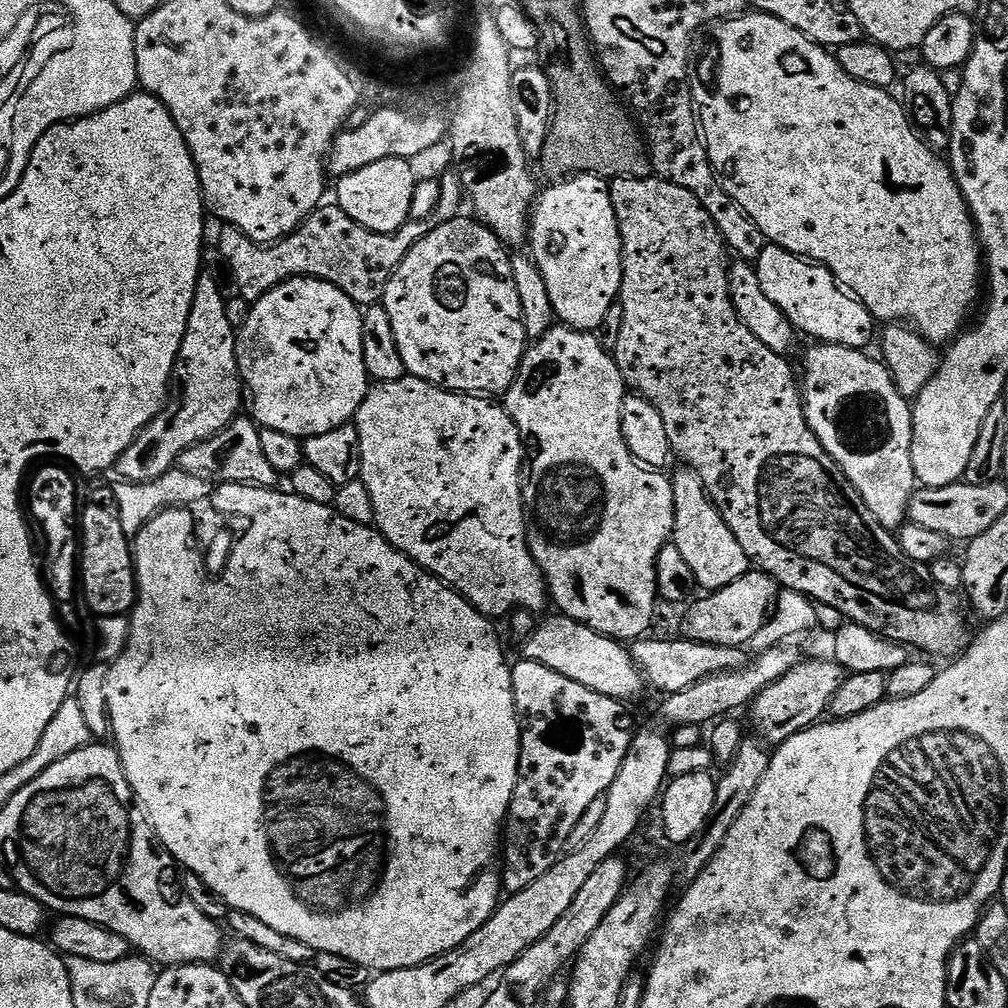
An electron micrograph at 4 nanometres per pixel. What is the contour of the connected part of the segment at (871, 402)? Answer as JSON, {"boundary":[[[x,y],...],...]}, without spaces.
{"boundary":[[[816,342],[811,346],[804,356],[804,376],[802,372],[804,416],[808,426],[858,490],[862,502],[870,506],[870,514],[874,514],[884,528],[899,529],[908,520],[908,503],[918,487],[912,461],[912,404],[897,390],[883,359],[876,357],[875,360],[867,356],[867,351],[841,344]]]}

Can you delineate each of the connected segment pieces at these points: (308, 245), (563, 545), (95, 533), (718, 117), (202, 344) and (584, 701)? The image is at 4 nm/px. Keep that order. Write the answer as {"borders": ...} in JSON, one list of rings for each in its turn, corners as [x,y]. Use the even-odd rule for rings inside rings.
{"borders":[[[[448,170],[448,173],[440,180],[440,201],[434,214],[430,214],[430,218],[425,220],[410,218],[396,232],[378,234],[374,230],[366,230],[366,226],[354,222],[354,218],[350,218],[350,214],[346,214],[346,210],[342,210],[339,204],[325,202],[319,208],[315,208],[285,240],[280,240],[277,244],[267,246],[255,244],[249,236],[242,234],[242,230],[227,226],[221,227],[218,251],[224,255],[224,260],[228,264],[231,283],[236,283],[235,291],[250,305],[256,304],[258,298],[262,298],[267,292],[277,288],[284,280],[292,280],[295,276],[309,276],[315,280],[325,280],[338,286],[357,306],[371,306],[383,301],[384,287],[388,285],[390,278],[406,258],[406,254],[410,254],[413,246],[422,242],[422,238],[426,238],[426,234],[430,234],[440,224],[457,219],[461,215],[460,203],[465,203],[465,200],[466,193],[464,187],[460,185],[460,177],[455,171]]],[[[553,326],[546,334],[542,334],[525,351],[524,361],[520,364],[520,372],[515,382],[506,393],[506,411],[508,417],[516,423],[520,439],[526,448],[526,467],[522,472],[524,489],[524,510],[528,522],[528,549],[536,559],[537,566],[544,571],[544,583],[548,585],[551,603],[557,604],[563,615],[571,620],[590,626],[603,636],[621,642],[635,642],[649,635],[648,627],[656,616],[658,593],[656,590],[656,563],[658,554],[669,543],[674,530],[674,490],[672,481],[663,471],[644,467],[632,457],[622,434],[622,402],[626,395],[626,385],[616,365],[616,357],[600,343],[599,335],[591,332],[579,332],[576,328]]],[[[92,504],[80,512],[80,586],[82,598],[95,617],[127,615],[136,603],[135,559],[131,539],[113,509]]],[[[759,10],[749,14],[741,14],[731,20],[725,20],[715,29],[716,32],[716,52],[720,55],[720,65],[716,68],[716,89],[711,92],[708,88],[703,88],[698,82],[692,84],[693,101],[698,102],[698,123],[702,129],[702,139],[708,145],[708,157],[712,163],[712,169],[720,178],[720,184],[726,190],[726,194],[730,194],[730,198],[734,198],[734,202],[738,202],[738,206],[742,206],[744,213],[752,219],[758,226],[758,230],[762,230],[765,241],[770,244],[776,244],[779,248],[785,248],[787,252],[793,252],[796,256],[802,256],[806,260],[823,264],[825,268],[829,268],[836,276],[837,282],[847,291],[851,292],[857,300],[866,306],[866,310],[870,310],[870,314],[878,322],[903,322],[905,325],[911,326],[925,336],[933,346],[947,345],[956,339],[961,332],[964,331],[969,323],[968,315],[972,312],[972,307],[976,304],[976,299],[982,296],[982,249],[980,247],[980,238],[976,235],[976,222],[972,219],[972,212],[968,209],[968,203],[964,201],[962,190],[958,186],[956,176],[952,173],[949,161],[944,160],[939,151],[928,143],[927,139],[914,127],[903,103],[899,99],[896,100],[891,95],[891,91],[883,88],[875,88],[874,86],[866,86],[866,82],[858,82],[854,78],[850,78],[850,74],[846,74],[846,70],[842,70],[842,66],[836,60],[835,55],[822,44],[815,44],[809,36],[802,34],[794,26],[790,26],[786,22],[782,22],[776,16],[770,16],[766,12]]],[[[202,274],[194,290],[194,306],[190,306],[190,322],[182,338],[182,350],[176,359],[174,373],[175,396],[136,436],[136,440],[118,458],[116,467],[124,478],[154,482],[171,468],[177,467],[182,450],[218,436],[241,415],[240,403],[245,403],[246,389],[240,378],[236,357],[236,333],[226,318],[227,299],[221,281]]],[[[517,660],[511,670],[516,713],[520,719],[520,765],[508,818],[502,829],[502,888],[508,894],[526,890],[530,882],[538,882],[538,878],[565,855],[574,826],[578,826],[582,814],[590,810],[590,802],[601,799],[610,782],[614,782],[634,735],[632,720],[621,701],[598,694],[566,678],[566,674],[558,674],[558,670],[542,666],[542,662]]]]}

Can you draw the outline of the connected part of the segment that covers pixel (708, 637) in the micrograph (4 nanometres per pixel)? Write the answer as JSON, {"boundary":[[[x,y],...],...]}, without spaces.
{"boundary":[[[750,570],[742,574],[742,578],[730,582],[730,586],[719,588],[716,592],[708,592],[704,597],[701,595],[687,605],[683,639],[731,648],[751,645],[754,634],[758,634],[758,630],[772,615],[777,595],[778,585],[771,576],[759,570]]]}

